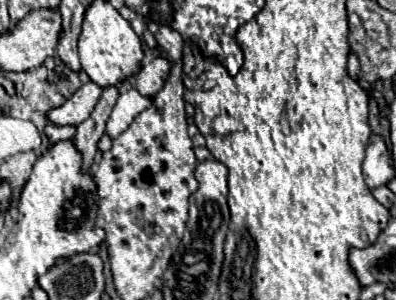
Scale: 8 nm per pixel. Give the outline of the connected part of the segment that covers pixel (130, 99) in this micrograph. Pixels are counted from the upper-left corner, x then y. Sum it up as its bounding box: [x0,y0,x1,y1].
[106,88,152,138]

